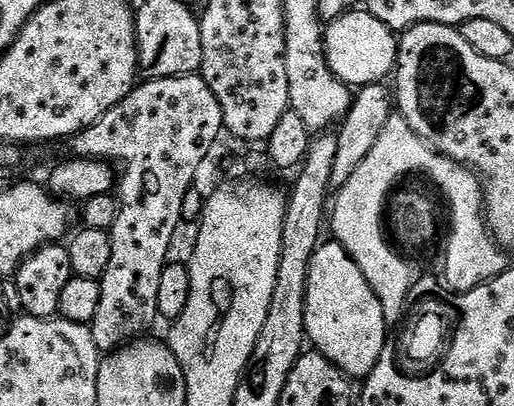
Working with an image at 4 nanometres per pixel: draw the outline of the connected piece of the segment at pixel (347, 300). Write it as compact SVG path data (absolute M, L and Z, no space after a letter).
M328 239L312 252L308 264L304 331L311 348L337 365L352 379L367 379L374 371L390 336L378 295L366 283L366 275L339 241Z

